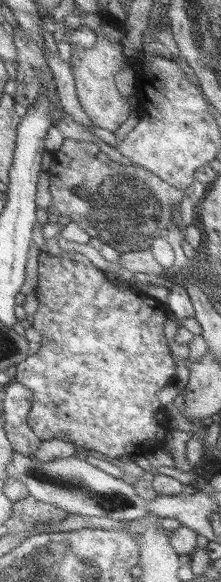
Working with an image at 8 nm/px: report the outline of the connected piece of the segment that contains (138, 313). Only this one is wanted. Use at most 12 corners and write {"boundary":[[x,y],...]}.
{"boundary":[[39,256],[30,425],[109,458],[165,447],[166,304]]}

